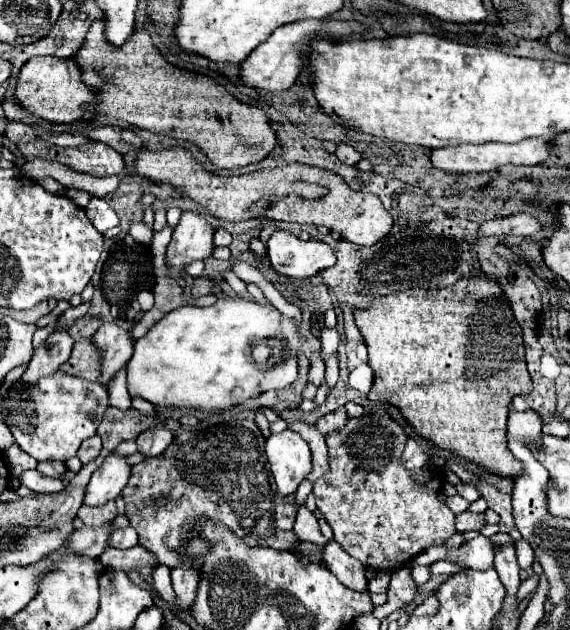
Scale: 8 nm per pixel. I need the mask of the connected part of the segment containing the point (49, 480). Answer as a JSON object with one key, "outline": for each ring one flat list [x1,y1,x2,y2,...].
{"outline":[[28,469,22,473,20,477,20,483,26,485,28,489,36,491,36,493,56,493,64,487,64,483,60,479,54,479,54,477,44,477,40,471,36,469]]}

